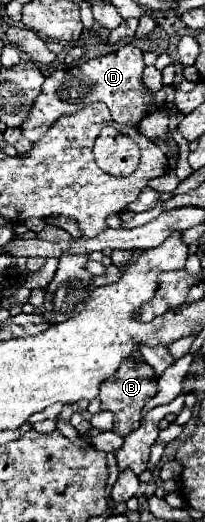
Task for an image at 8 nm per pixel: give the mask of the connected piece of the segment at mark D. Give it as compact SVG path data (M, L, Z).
M124 45L116 53L110 53L110 55L98 57L98 59L90 59L80 65L68 67L64 71L52 73L50 77L46 77L38 99L34 99L34 107L30 109L30 115L20 125L22 135L30 141L38 141L48 133L48 129L60 115L74 113L74 111L90 105L90 103L96 103L96 101L102 101L108 105L112 119L118 125L134 125L136 127L144 119L144 115L158 109L158 107L150 105L152 93L148 93L148 95L144 93L144 87L140 81L142 69L144 69L142 51L134 45Z

